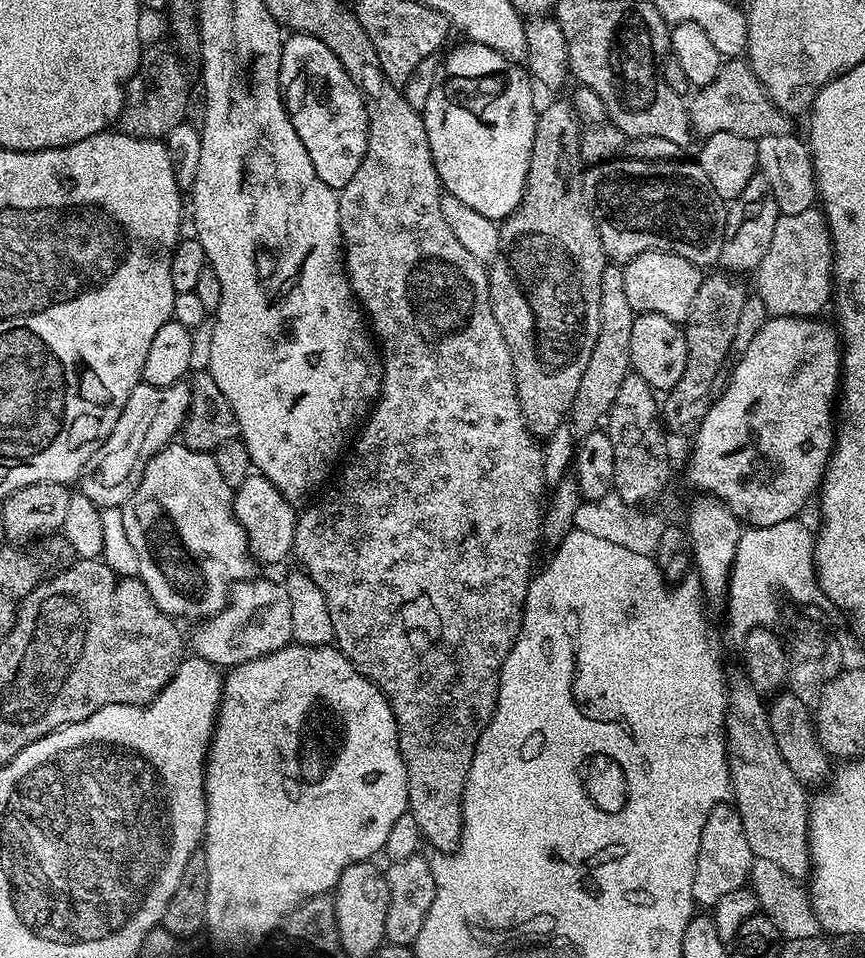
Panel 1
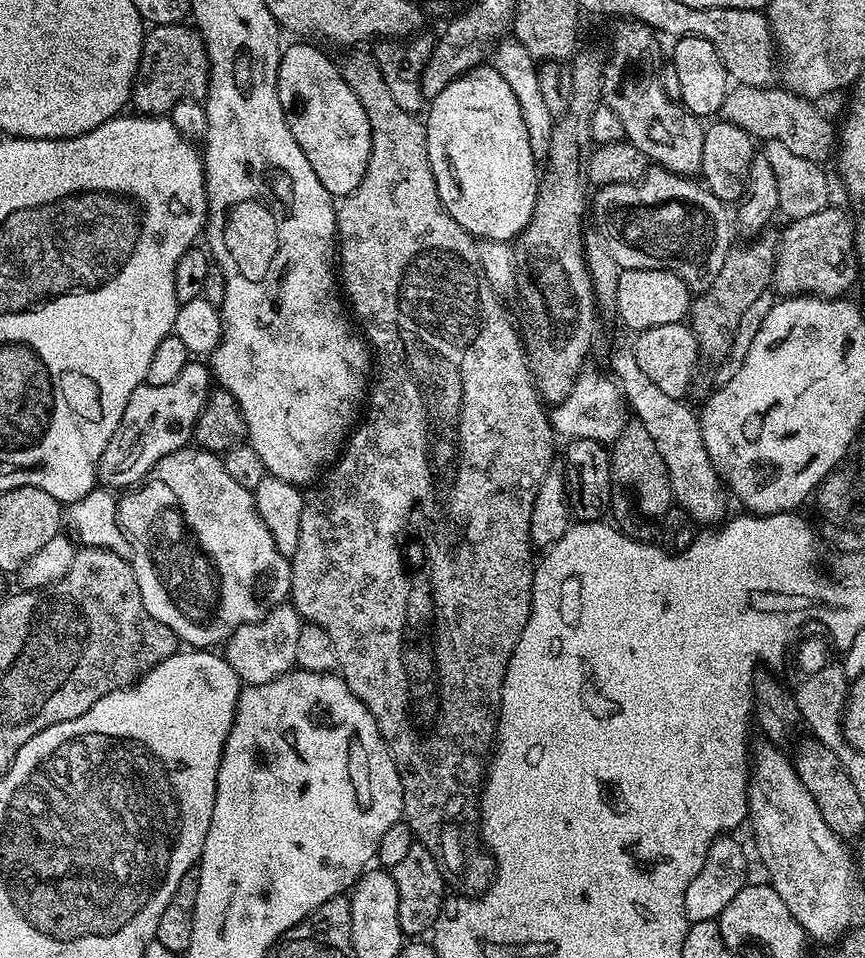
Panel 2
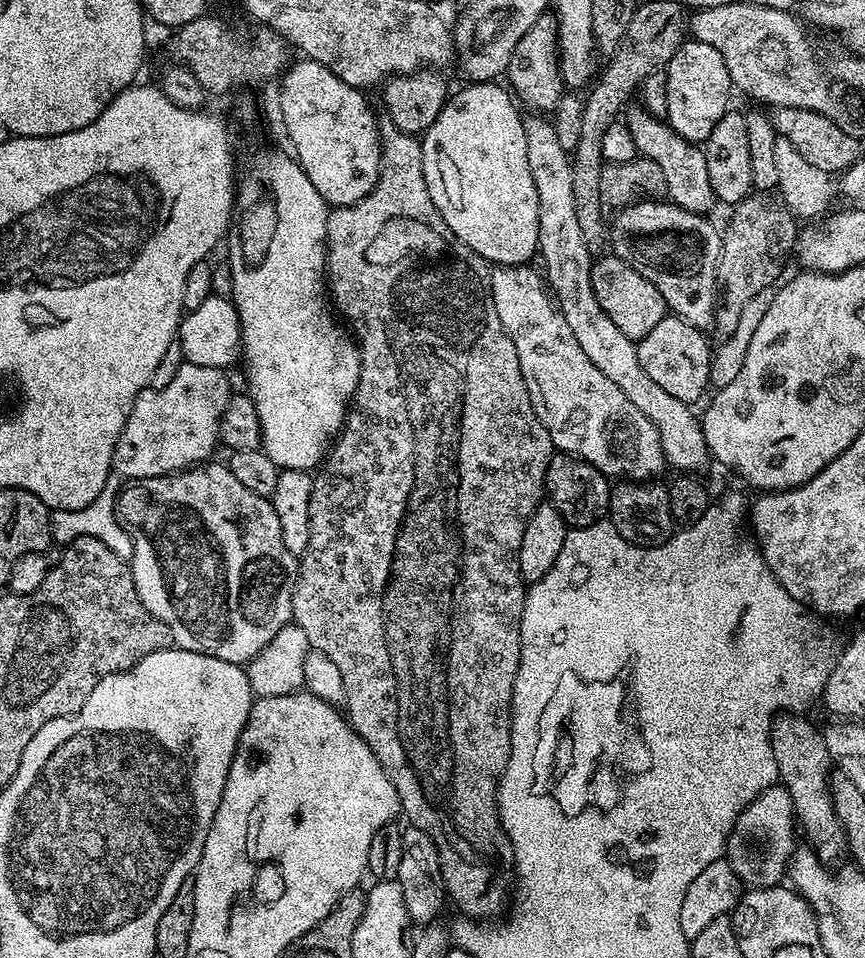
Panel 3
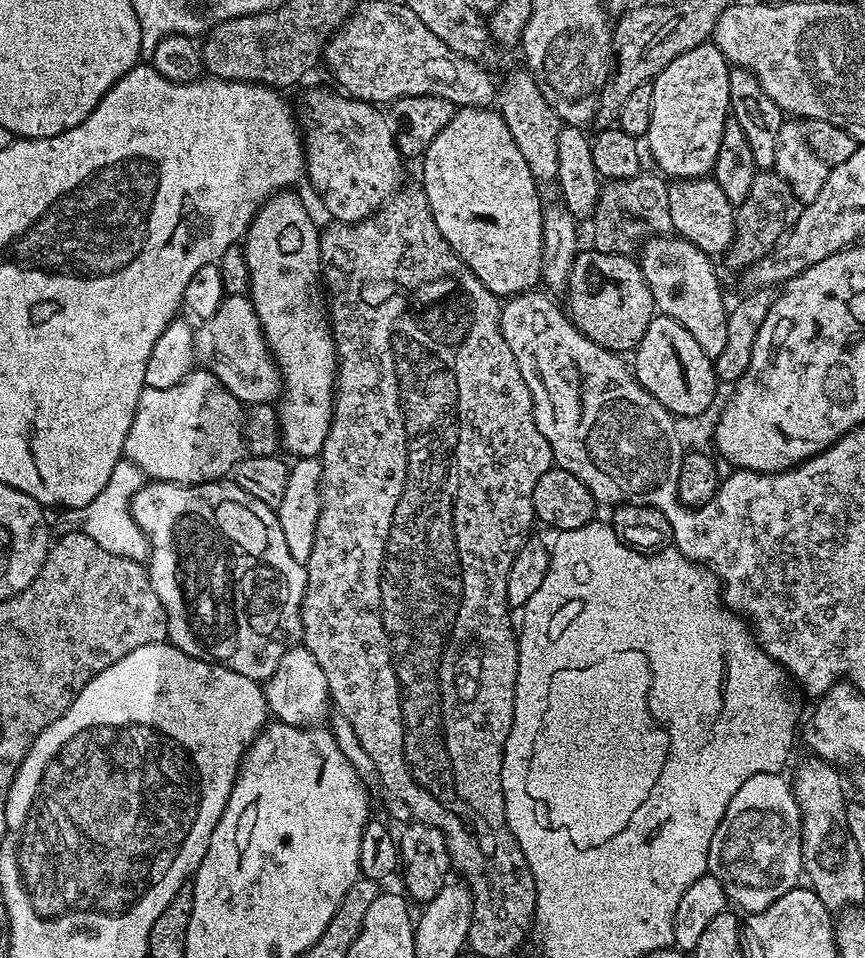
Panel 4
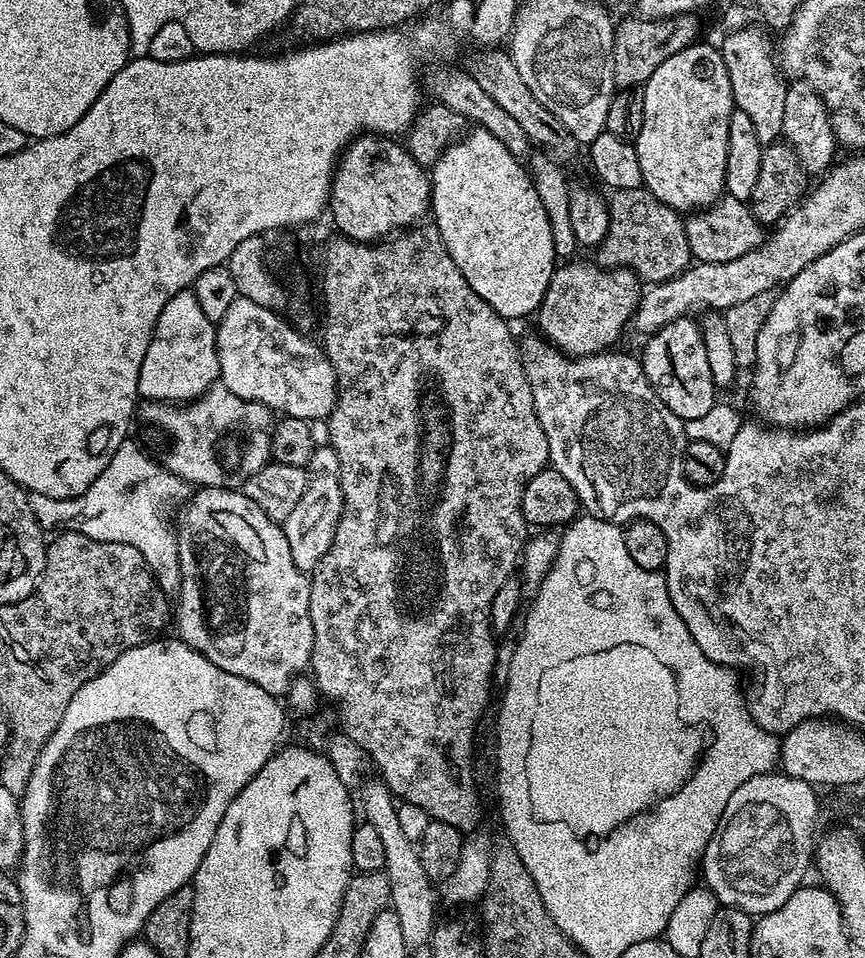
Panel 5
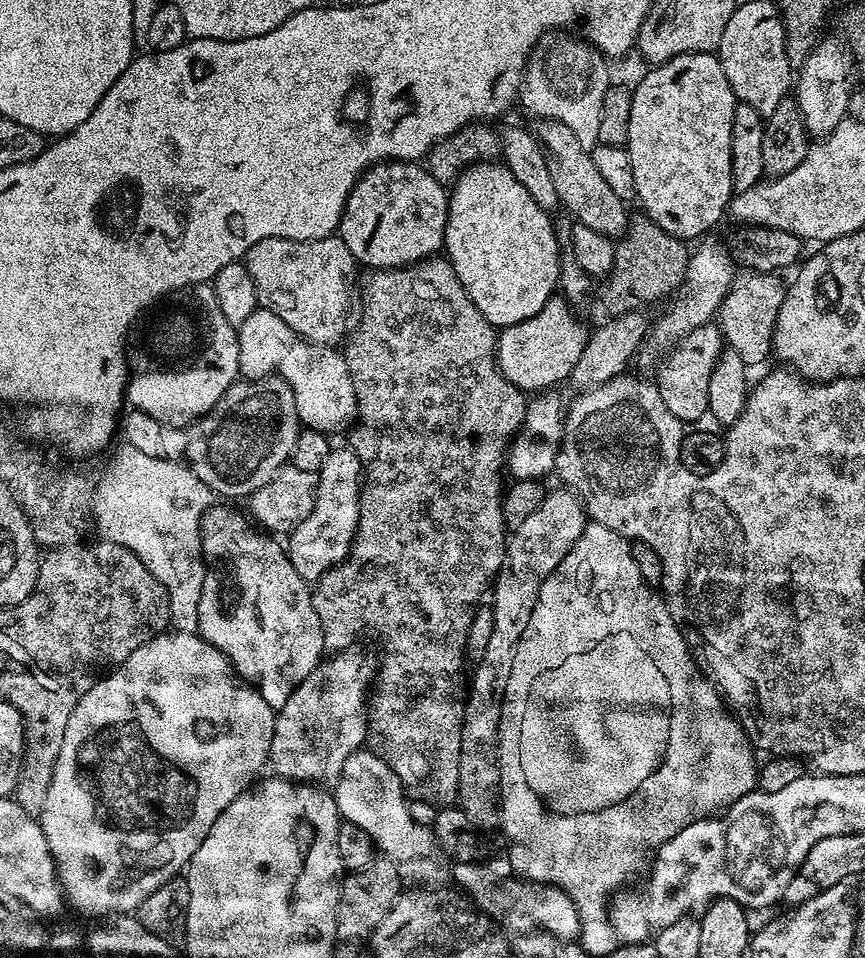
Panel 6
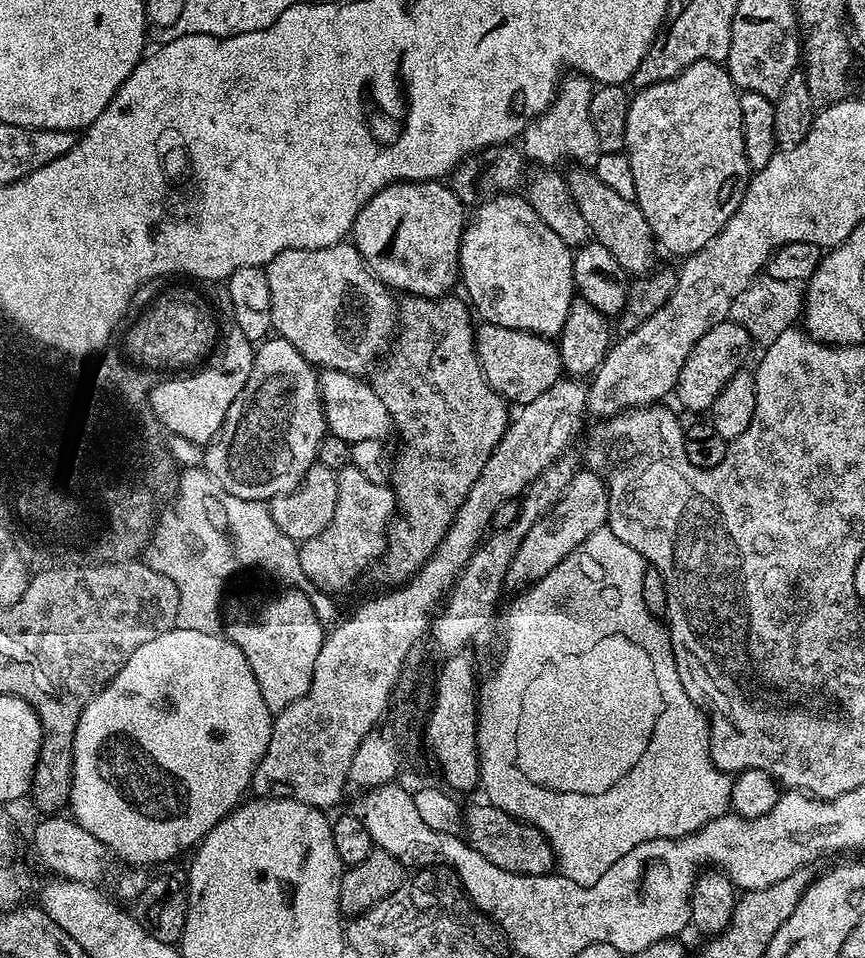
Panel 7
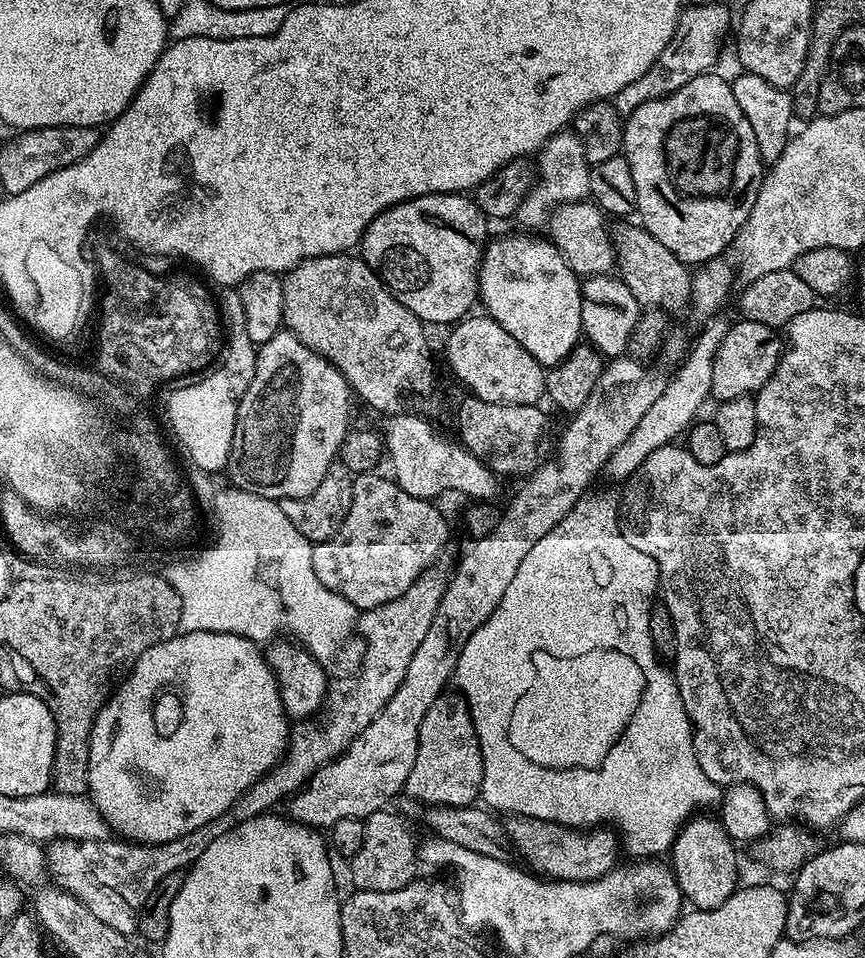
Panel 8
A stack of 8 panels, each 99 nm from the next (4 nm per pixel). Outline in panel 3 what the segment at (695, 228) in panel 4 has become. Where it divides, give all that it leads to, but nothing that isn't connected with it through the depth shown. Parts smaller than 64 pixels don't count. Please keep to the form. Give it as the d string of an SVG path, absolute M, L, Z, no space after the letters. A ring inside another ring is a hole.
M643 107L631 108L627 109L626 123L630 134L634 134L637 153L650 158L650 162L658 162L667 199L691 212L711 213L712 204L715 205L717 199L714 190L710 190L710 174L706 170L703 147L682 138L661 117L652 115Z

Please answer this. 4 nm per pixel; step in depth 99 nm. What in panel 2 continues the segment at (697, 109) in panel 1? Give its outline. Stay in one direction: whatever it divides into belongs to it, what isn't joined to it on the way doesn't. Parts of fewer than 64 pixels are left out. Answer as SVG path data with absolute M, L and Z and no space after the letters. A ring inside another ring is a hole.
M742 84L729 91L724 99L722 116L734 126L742 126L742 130L746 130L757 141L777 140L783 142L792 153L798 154L798 158L824 162L828 155L831 157L837 151L838 128L816 107L813 101L796 92L789 92L783 86L759 88Z

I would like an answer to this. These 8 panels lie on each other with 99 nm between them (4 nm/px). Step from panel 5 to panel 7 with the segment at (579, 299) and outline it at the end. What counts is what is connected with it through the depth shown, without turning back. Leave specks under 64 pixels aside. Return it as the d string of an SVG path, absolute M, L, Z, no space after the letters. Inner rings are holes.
M481 323L476 328L476 356L486 374L486 382L490 382L490 386L496 393L516 406L526 402L534 402L534 398L538 398L538 394L550 390L550 386L554 386L554 382L561 379L562 376L559 347L549 337L540 336L537 332L514 330L497 324Z

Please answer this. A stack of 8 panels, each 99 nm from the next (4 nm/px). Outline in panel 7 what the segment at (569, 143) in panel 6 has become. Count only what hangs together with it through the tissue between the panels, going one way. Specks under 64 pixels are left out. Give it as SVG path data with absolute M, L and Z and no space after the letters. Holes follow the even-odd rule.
M576 166L573 169L573 172L567 173L566 176L568 189L574 202L578 202L578 210L582 210L582 218L586 218L591 239L606 246L606 250L610 250L610 254L618 258L618 266L622 266L625 272L647 274L653 271L657 263L655 260L658 245L646 222L646 214L642 214L635 200L618 198L618 193L601 182L595 171L584 166Z

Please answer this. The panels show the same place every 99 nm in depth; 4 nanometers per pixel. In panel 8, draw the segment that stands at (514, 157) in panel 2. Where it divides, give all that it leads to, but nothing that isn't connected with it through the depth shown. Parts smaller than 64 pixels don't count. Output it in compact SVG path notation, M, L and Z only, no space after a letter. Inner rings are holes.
M540 234L500 236L484 245L478 300L506 334L511 334L545 369L560 364L582 340L581 277L562 258L552 241Z

